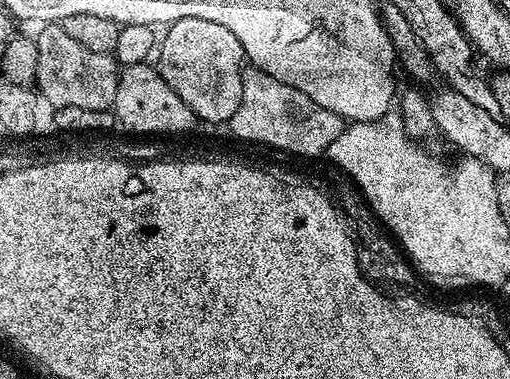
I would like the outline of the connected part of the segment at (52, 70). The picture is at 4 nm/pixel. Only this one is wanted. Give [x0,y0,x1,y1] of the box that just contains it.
[31,24,119,112]

